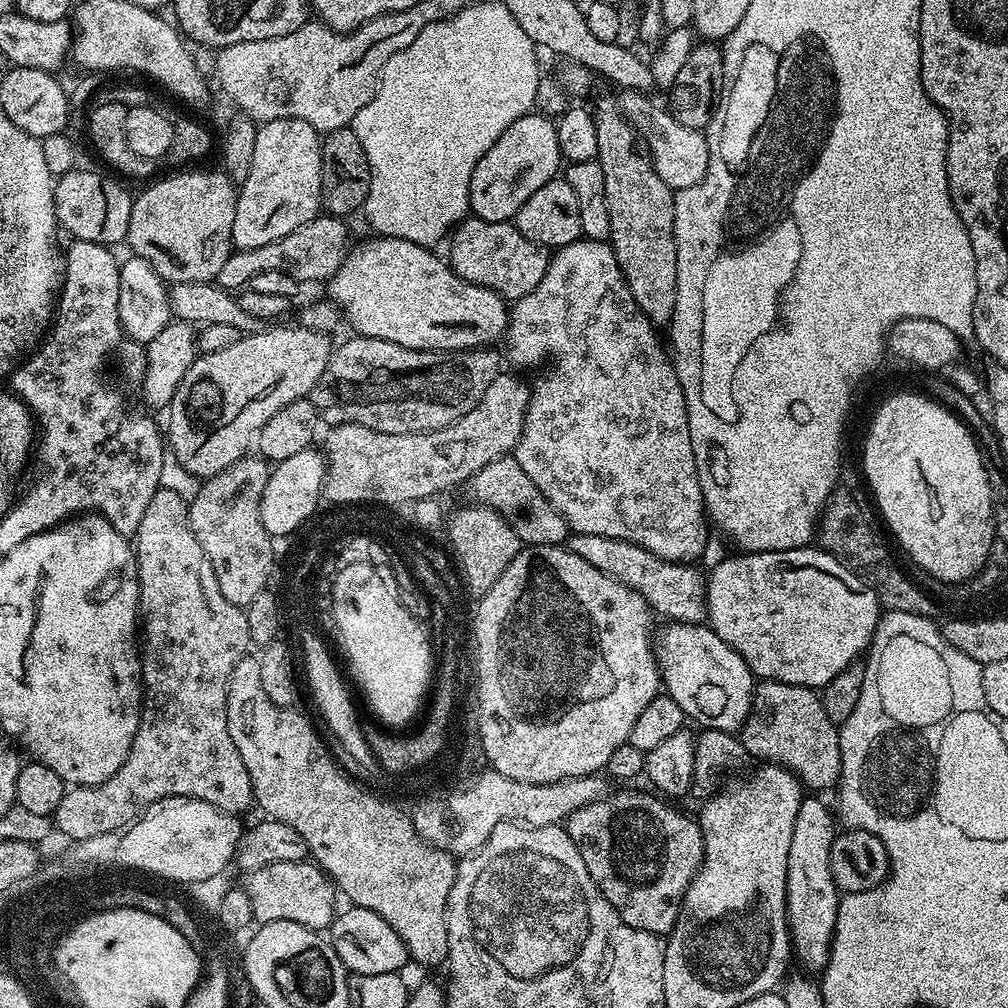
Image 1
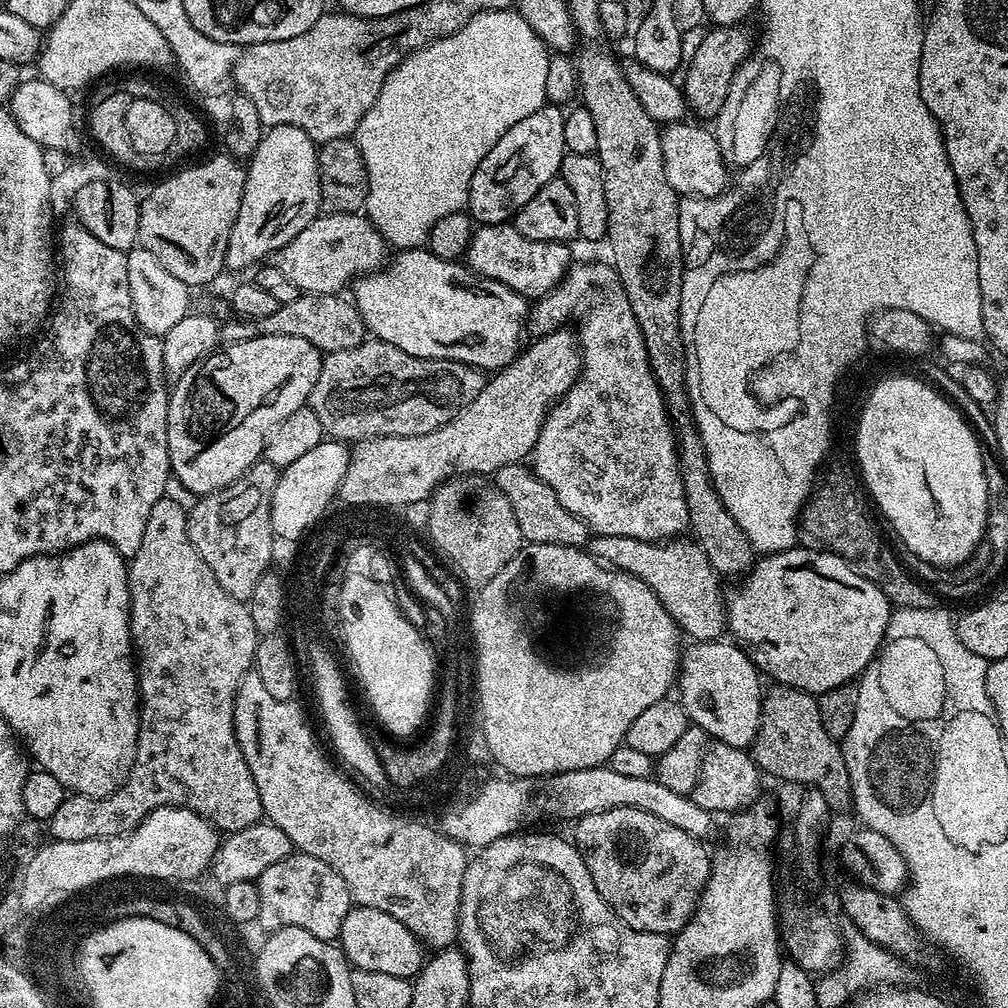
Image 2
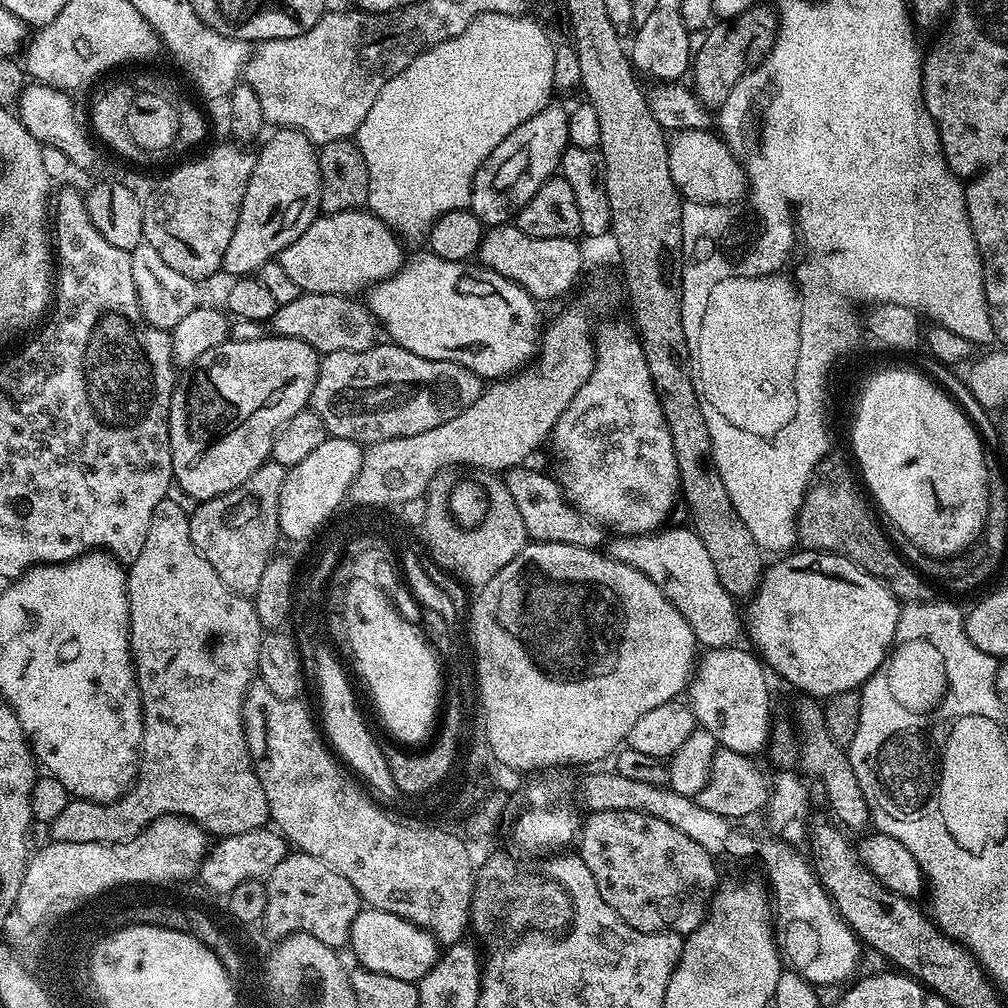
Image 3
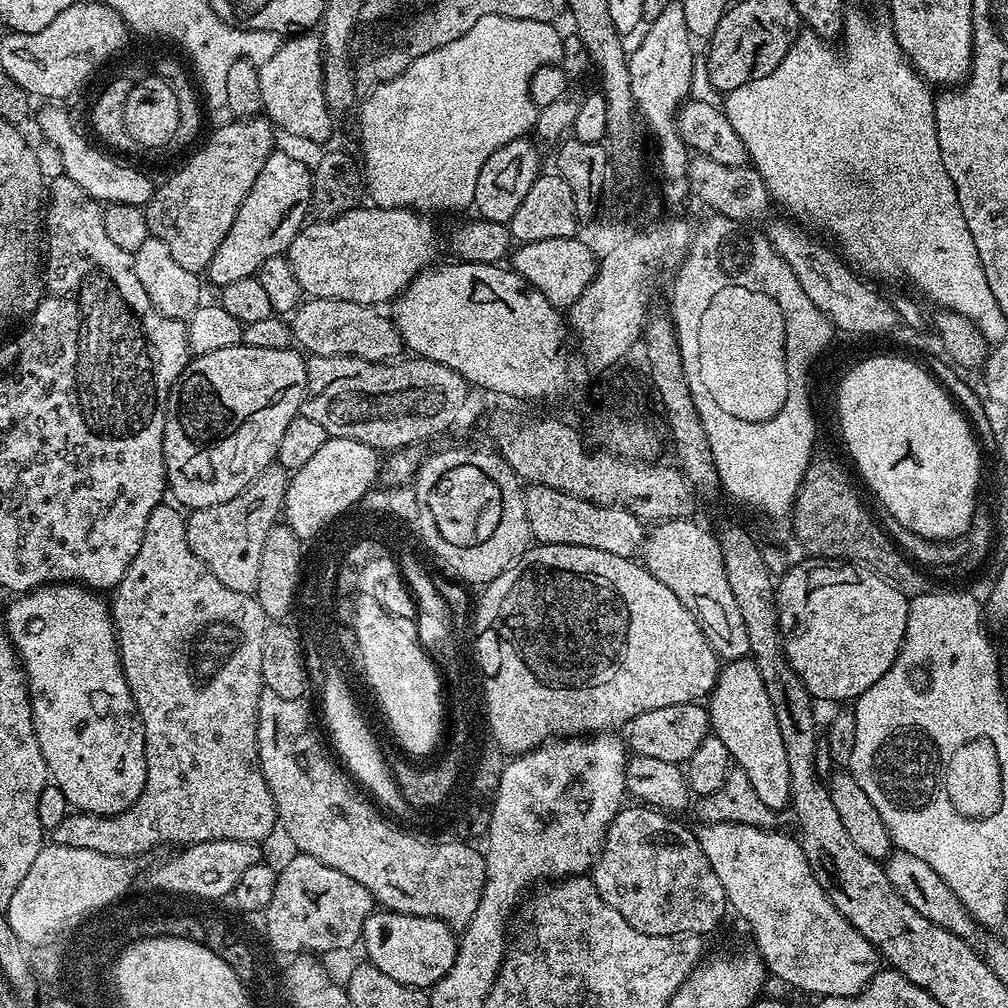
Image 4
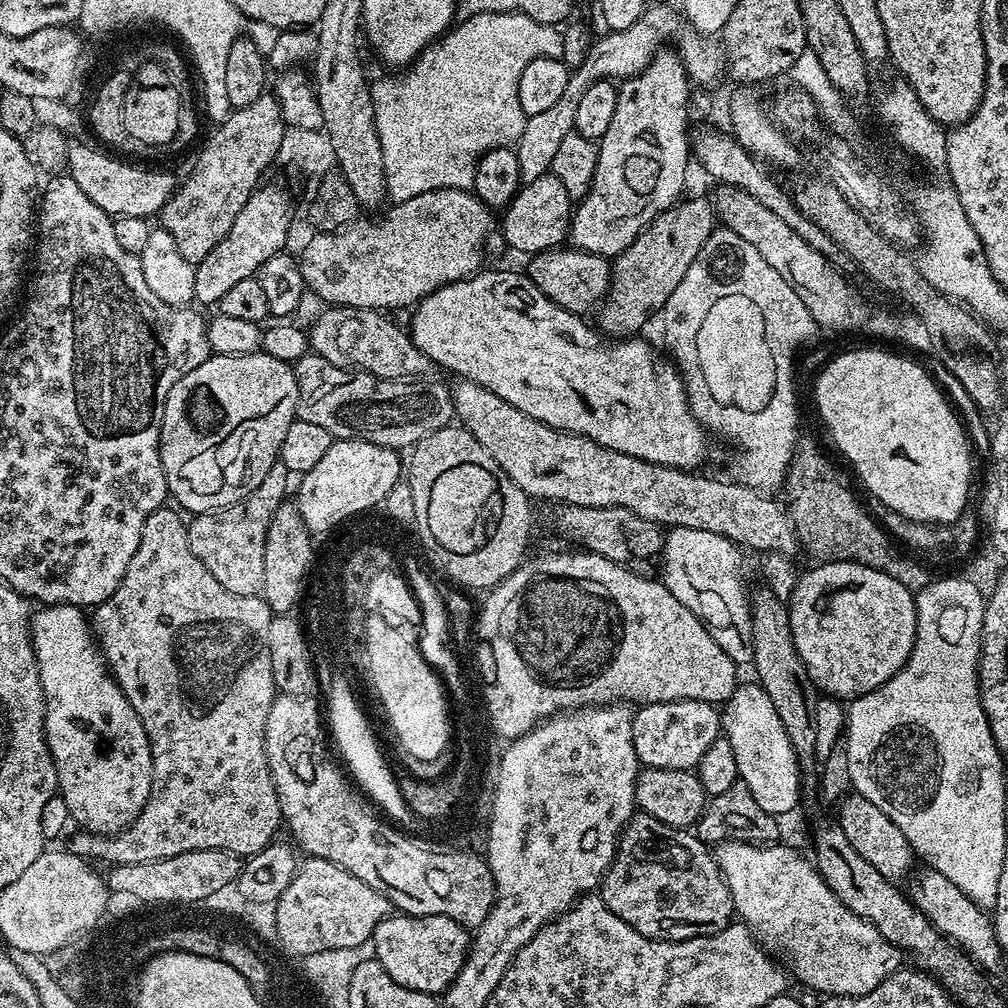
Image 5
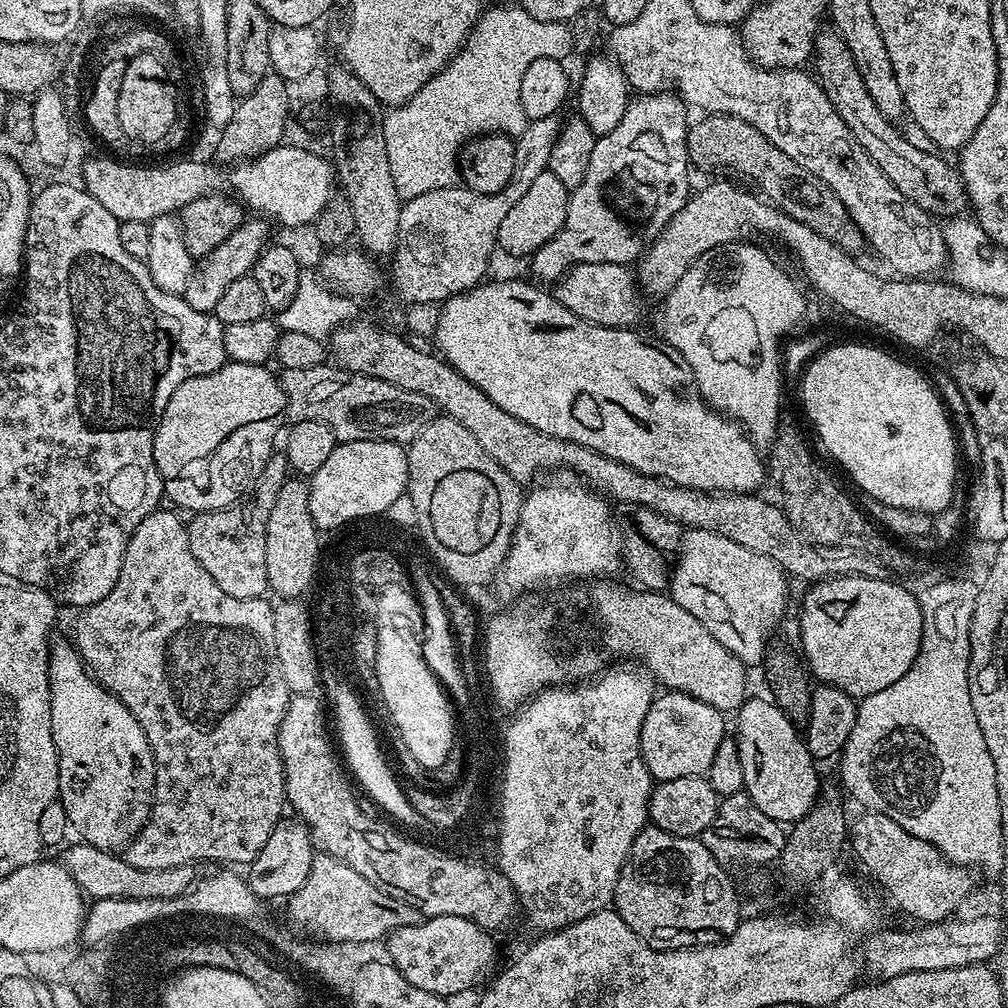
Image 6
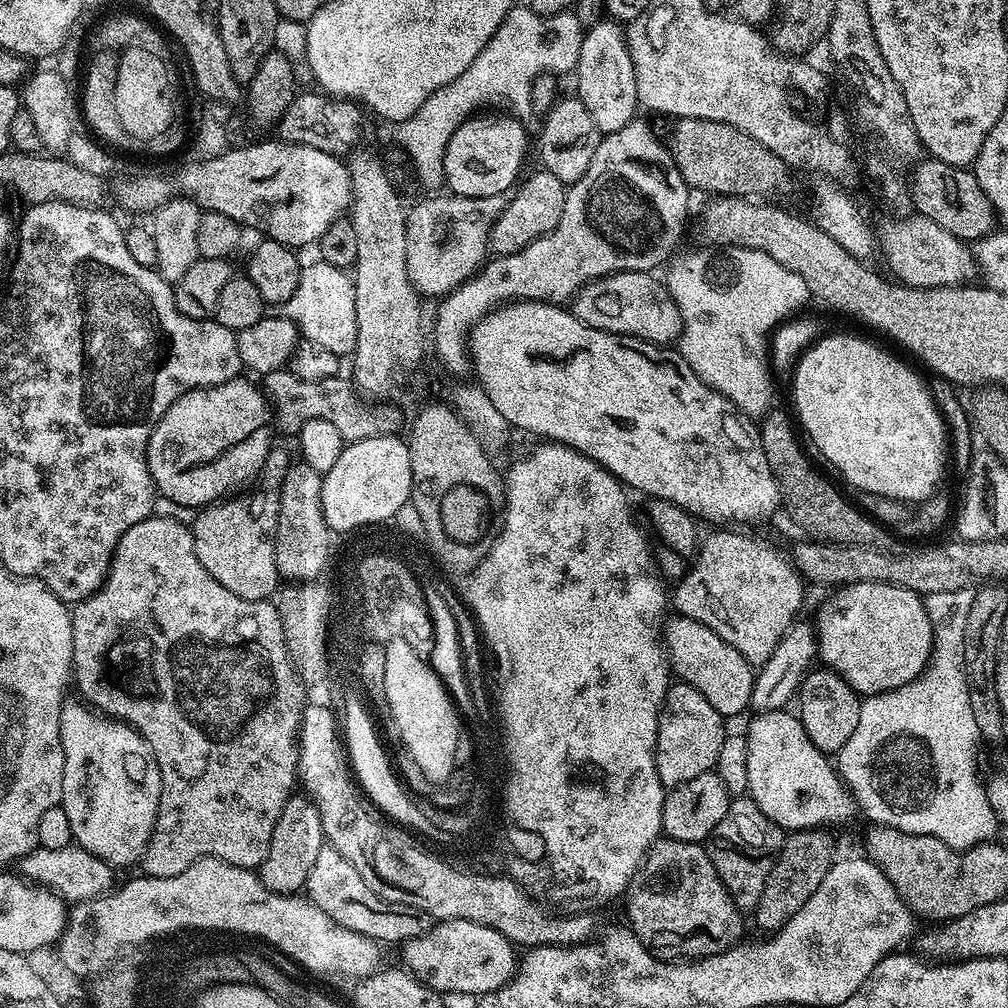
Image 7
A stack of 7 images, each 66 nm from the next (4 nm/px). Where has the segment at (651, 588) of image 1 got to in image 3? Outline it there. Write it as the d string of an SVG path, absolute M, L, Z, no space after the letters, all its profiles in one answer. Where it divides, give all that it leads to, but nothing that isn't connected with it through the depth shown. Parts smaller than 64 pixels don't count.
M665 526L637 536L617 535L615 539L612 545L607 545L607 555L646 574L646 578L666 594L682 618L686 618L690 630L696 635L697 645L711 650L731 648L739 641L736 639L742 636L742 616L736 613L737 601L725 590L722 582L718 582L718 570L714 570L706 546L702 546L698 534L691 527Z

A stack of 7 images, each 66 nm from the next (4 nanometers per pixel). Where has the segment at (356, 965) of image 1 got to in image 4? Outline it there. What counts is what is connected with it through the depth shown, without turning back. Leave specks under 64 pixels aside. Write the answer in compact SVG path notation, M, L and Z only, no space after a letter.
M373 910L368 915L362 937L367 963L394 978L394 982L425 990L431 989L443 978L446 970L450 970L456 957L457 943L457 933L441 920L387 910Z

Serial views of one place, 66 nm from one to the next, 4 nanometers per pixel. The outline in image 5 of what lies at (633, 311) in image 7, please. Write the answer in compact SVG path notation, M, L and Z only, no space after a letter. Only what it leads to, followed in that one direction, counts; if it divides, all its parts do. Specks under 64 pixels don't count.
M571 246L551 248L549 252L535 253L529 260L532 261L529 262L528 268L526 267L528 277L536 283L538 290L542 290L542 294L546 294L548 300L552 300L559 308L565 308L568 312L585 314L584 312L590 311L591 313L607 296L608 286L612 283L612 265L609 257L583 252L581 248Z

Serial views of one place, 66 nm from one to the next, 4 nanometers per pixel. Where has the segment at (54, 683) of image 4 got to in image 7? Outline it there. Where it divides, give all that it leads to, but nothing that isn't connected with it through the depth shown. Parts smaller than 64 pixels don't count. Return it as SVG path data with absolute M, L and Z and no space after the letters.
M65 703L60 711L64 769L59 807L66 810L66 818L70 818L72 839L79 847L102 858L117 869L124 868L135 860L137 863L143 857L150 834L154 830L162 794L162 778L158 770L158 762L154 758L152 748L131 724L109 718L93 710L87 703L80 703Z

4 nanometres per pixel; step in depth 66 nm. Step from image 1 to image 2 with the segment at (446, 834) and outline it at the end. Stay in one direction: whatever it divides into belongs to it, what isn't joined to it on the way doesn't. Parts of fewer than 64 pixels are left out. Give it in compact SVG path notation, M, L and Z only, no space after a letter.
M608 766L570 770L551 777L540 796L532 793L531 779L504 779L508 780L489 779L464 809L442 820L451 840L469 849L479 850L498 838L519 833L523 824L530 823L543 812L548 816L557 816L560 820L575 822L586 814L598 814L602 810L615 808L637 808L646 810L646 814L658 814L662 822L670 822L670 826L678 826L678 830L686 830L686 834L697 838L705 838L712 832L713 813L702 810L702 806L698 806L698 802L694 802L691 796L674 794L674 790L662 786L662 782L651 775L631 777L629 774L618 774Z

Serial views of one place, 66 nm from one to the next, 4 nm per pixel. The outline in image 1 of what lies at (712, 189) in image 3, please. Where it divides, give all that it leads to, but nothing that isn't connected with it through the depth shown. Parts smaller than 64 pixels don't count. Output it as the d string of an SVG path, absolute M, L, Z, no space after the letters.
M621 91L618 96L620 111L632 123L643 145L652 158L658 178L673 190L693 188L708 173L708 137L701 129L682 126L672 113L663 107L655 108L642 92Z

